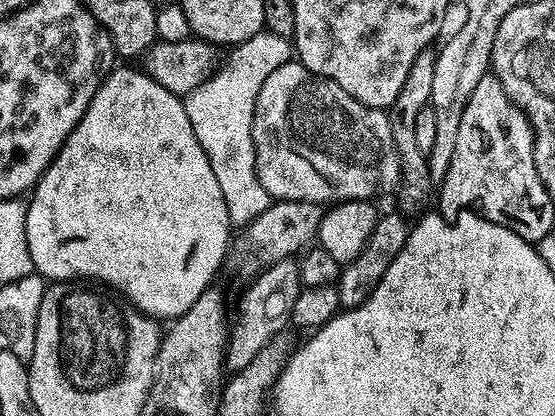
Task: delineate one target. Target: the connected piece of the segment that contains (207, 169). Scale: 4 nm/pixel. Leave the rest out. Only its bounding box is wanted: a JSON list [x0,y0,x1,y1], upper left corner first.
[26,67,232,318]

